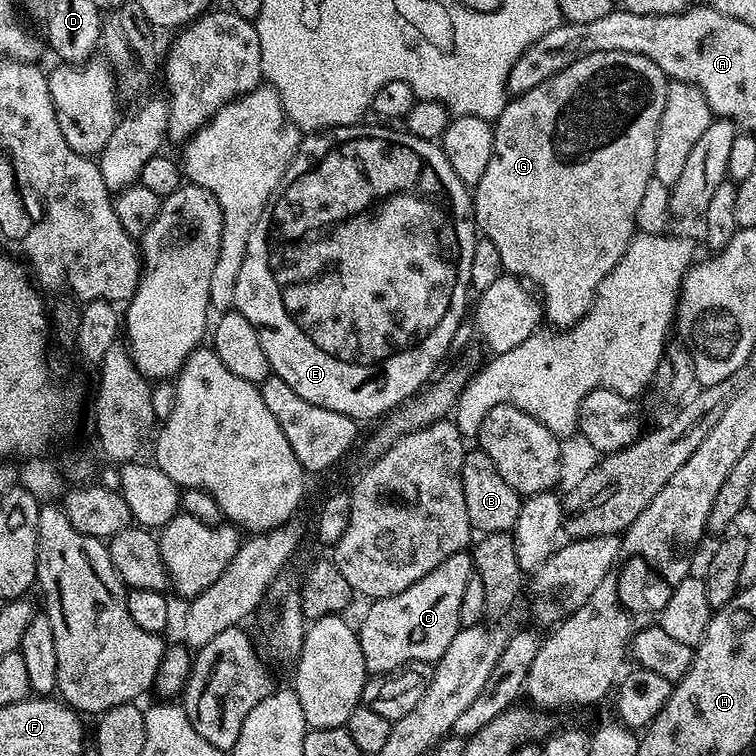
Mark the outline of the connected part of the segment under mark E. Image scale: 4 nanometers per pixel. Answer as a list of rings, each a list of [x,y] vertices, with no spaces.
[[[357,122],[345,124],[343,128],[329,128],[314,132],[301,139],[300,148],[296,151],[291,166],[288,167],[282,182],[276,188],[276,195],[268,203],[266,210],[262,210],[262,218],[258,218],[258,226],[254,226],[254,234],[250,234],[250,246],[246,246],[246,258],[242,258],[242,271],[238,273],[238,286],[234,286],[235,311],[242,313],[258,330],[258,338],[262,338],[262,350],[266,350],[266,358],[270,358],[270,366],[274,375],[282,378],[282,382],[286,382],[286,386],[290,386],[290,390],[294,390],[294,394],[298,394],[298,398],[306,398],[306,402],[310,402],[314,406],[326,406],[326,410],[338,410],[338,414],[346,414],[351,420],[357,422],[376,419],[379,421],[385,414],[401,407],[405,401],[413,399],[437,375],[436,367],[446,360],[450,342],[454,338],[454,334],[461,331],[463,324],[460,323],[466,320],[466,313],[470,308],[470,261],[478,239],[476,218],[473,216],[473,197],[470,195],[469,185],[460,181],[458,174],[454,174],[454,166],[450,166],[443,147],[431,140],[412,136],[407,130],[395,132],[392,129],[395,127],[380,127],[384,128],[371,128],[368,122]]]

